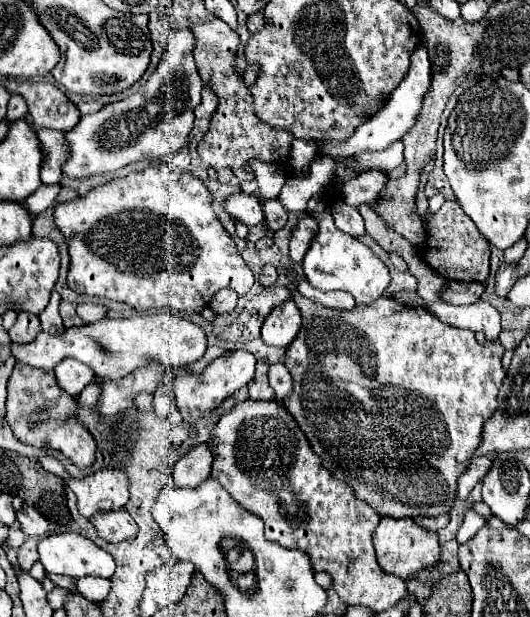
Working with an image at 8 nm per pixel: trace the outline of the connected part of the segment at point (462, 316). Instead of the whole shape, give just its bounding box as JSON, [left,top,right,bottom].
[427,301,501,341]

